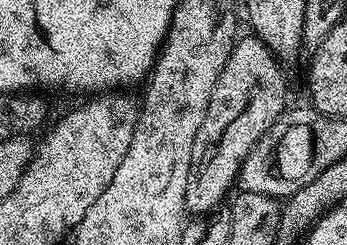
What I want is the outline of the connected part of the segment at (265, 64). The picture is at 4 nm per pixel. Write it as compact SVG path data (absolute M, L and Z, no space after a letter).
M247 34L235 43L192 146L186 187L186 207L191 213L213 212L231 195L230 187L235 187L244 158L248 158L264 133L287 111L286 76L281 67L278 57L257 36Z

